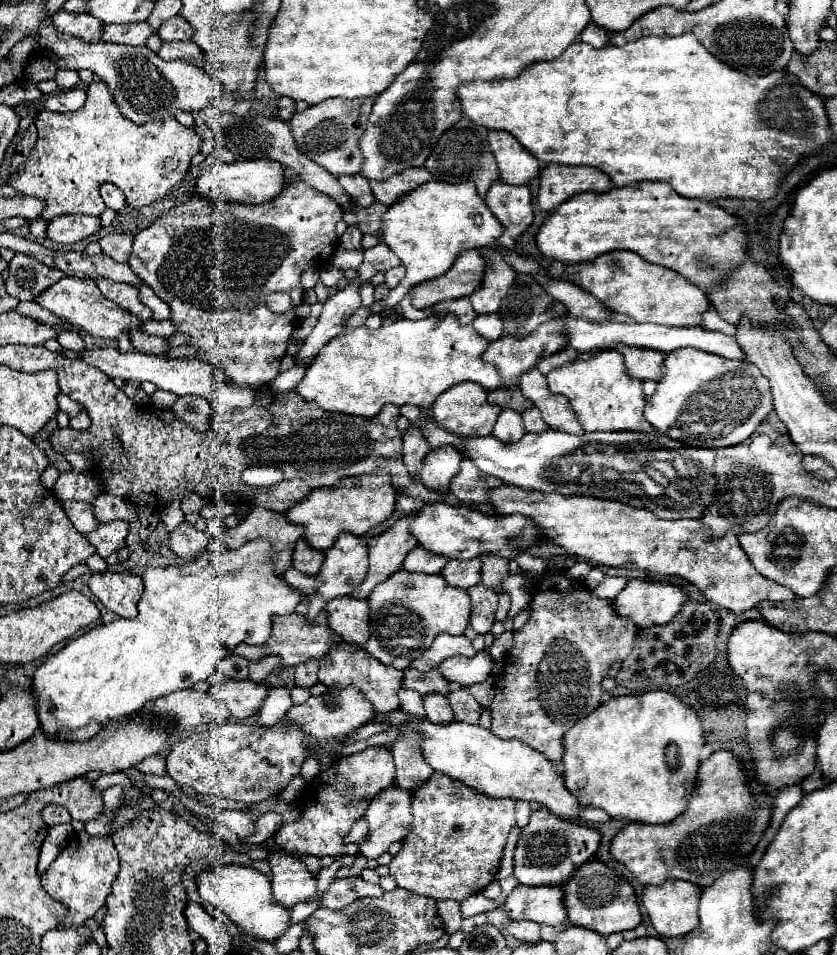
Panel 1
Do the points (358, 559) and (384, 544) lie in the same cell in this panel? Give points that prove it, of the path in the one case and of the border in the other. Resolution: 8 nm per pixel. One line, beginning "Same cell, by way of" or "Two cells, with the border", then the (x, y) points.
Two cells, with the border (350, 595), (354, 593), (354, 590), (362, 584), (367, 576), (369, 568), (367, 541)

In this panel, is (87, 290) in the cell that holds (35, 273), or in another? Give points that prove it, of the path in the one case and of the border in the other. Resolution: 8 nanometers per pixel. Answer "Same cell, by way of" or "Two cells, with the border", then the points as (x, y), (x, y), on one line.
Two cells, with the border (36, 301), (46, 290), (48, 290), (48, 288), (54, 286), (54, 284), (56, 284), (56, 282), (59, 282), (65, 275)

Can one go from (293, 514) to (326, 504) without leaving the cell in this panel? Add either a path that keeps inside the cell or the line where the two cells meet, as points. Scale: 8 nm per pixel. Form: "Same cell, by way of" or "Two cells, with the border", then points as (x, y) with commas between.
Same cell, by way of (309, 506)

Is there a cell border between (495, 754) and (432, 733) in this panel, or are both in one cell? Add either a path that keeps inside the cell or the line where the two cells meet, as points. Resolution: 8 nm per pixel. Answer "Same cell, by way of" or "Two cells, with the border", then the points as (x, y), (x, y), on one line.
Same cell, by way of (464, 739)

